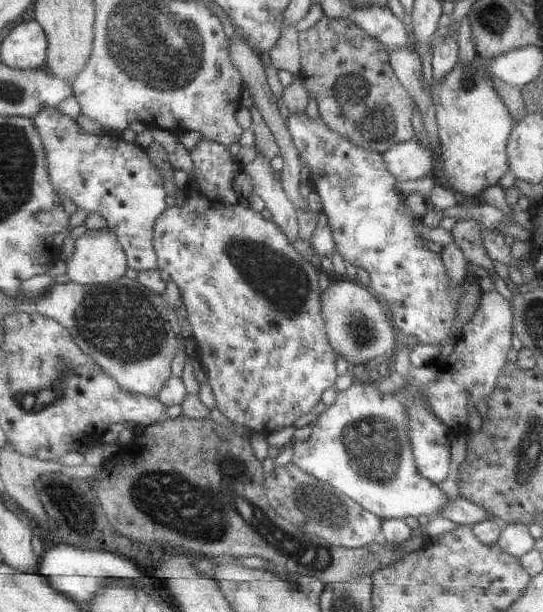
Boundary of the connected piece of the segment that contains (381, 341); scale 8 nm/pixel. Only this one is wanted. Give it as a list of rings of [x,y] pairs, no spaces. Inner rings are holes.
[[[346,278],[336,279],[322,296],[324,315],[328,323],[328,335],[332,347],[352,365],[368,363],[370,359],[391,355],[398,349],[402,337],[387,304],[371,287]]]

